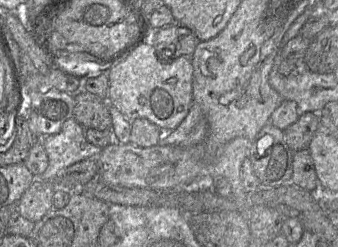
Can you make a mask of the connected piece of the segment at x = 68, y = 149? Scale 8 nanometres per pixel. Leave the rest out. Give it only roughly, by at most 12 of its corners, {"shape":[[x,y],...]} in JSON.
{"shape":[[73,117],[57,134],[42,138],[46,170],[36,178],[54,181],[65,168],[96,158],[90,143]]}

